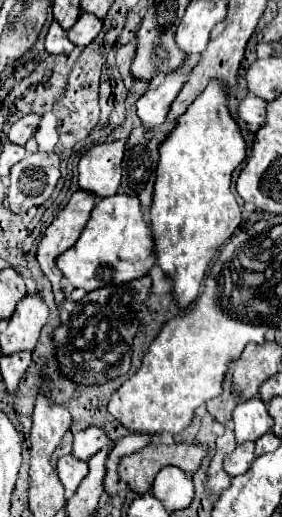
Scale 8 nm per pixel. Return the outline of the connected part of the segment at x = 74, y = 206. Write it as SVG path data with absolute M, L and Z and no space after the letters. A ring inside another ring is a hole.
M76 191L76 193L72 195L72 199L68 201L68 205L60 211L60 215L58 215L58 217L52 221L52 225L46 229L46 233L44 233L44 237L42 237L42 243L40 243L40 247L38 247L36 259L38 259L38 263L40 263L42 271L44 271L44 275L50 279L50 283L52 283L52 287L54 287L54 299L56 299L56 305L58 305L58 307L64 305L66 295L64 295L64 289L62 289L62 279L64 279L64 275L58 271L56 259L58 259L60 253L68 251L68 249L78 241L80 233L84 231L84 227L86 227L86 223L88 223L88 219L90 219L90 211L94 209L94 205L96 205L96 199L92 199L92 195L88 195L88 193L84 193L84 191Z

